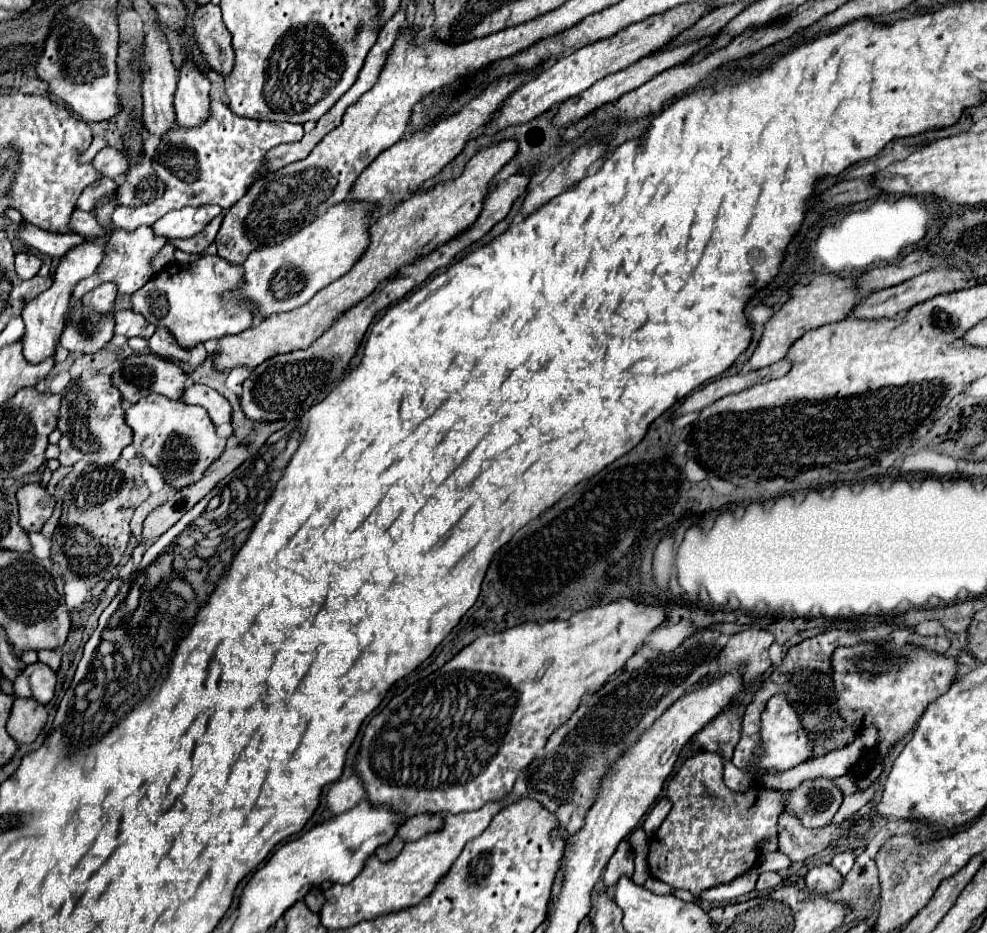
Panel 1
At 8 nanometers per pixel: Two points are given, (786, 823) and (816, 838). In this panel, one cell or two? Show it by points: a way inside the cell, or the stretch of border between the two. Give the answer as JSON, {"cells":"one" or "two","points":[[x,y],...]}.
{"cells":"one","points":[[802,834]]}

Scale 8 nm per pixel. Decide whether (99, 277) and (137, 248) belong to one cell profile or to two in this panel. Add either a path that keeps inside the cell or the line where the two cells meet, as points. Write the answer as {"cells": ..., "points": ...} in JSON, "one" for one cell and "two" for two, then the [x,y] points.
{"cells":"one","points":[[119,268]]}

